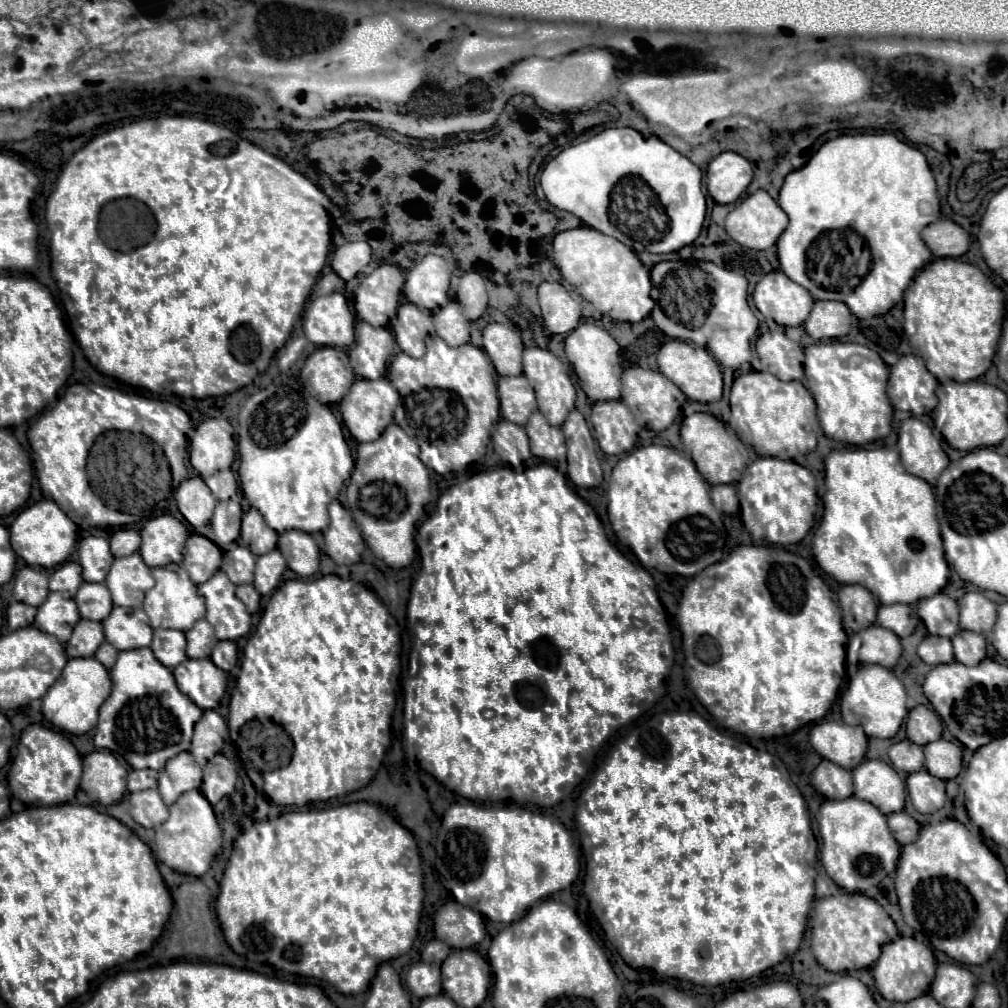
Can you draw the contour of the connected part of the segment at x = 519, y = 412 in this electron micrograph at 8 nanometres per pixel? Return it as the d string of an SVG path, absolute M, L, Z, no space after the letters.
M525 375L499 377L497 393L501 401L501 415L517 425L525 425L533 409L537 409L535 393Z

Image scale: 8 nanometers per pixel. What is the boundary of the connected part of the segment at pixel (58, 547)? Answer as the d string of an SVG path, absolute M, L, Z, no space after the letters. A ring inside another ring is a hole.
M43 499L27 509L23 509L9 527L11 531L11 547L13 551L27 561L31 567L51 569L63 563L75 549L77 541L77 525L57 507L55 501Z

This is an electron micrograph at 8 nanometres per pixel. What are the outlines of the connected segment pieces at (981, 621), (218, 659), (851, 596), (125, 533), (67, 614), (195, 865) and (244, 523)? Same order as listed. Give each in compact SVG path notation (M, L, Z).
M977 591L965 593L957 603L961 629L977 631L983 635L993 631L993 623L997 619L997 605L991 603L983 593Z
M219 641L213 649L211 661L223 671L231 671L237 665L237 645L233 641Z
M843 585L839 589L839 605L843 611L843 625L847 631L861 631L875 623L877 601L865 587Z
M117 529L111 539L109 539L109 545L111 545L111 553L115 557L125 557L125 555L131 555L133 551L139 549L141 545L141 537L137 531L133 529Z
M49 593L45 603L37 609L33 625L39 631L55 635L61 643L67 643L79 619L77 603L73 599L67 599L61 593Z
M187 791L169 807L169 819L155 829L157 859L167 867L201 877L207 873L215 853L221 849L221 829L217 825L212 805L201 791Z
M249 509L242 516L237 543L240 545L243 543L245 547L249 547L253 551L253 555L263 555L277 547L277 531L267 527L267 523L263 521L263 517L257 509Z

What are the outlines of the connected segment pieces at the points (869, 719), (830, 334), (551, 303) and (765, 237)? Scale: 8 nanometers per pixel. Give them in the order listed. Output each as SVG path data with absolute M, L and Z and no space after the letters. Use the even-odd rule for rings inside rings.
M861 665L841 697L841 715L845 723L861 725L867 737L891 739L907 717L907 691L891 669L881 665Z
M815 301L811 315L805 321L805 331L813 339L839 339L851 329L853 315L841 301Z
M561 283L539 285L539 307L551 333L571 333L581 319L581 303Z
M763 189L741 201L725 221L725 229L733 241L743 247L761 251L775 245L787 227L787 215L777 201Z

